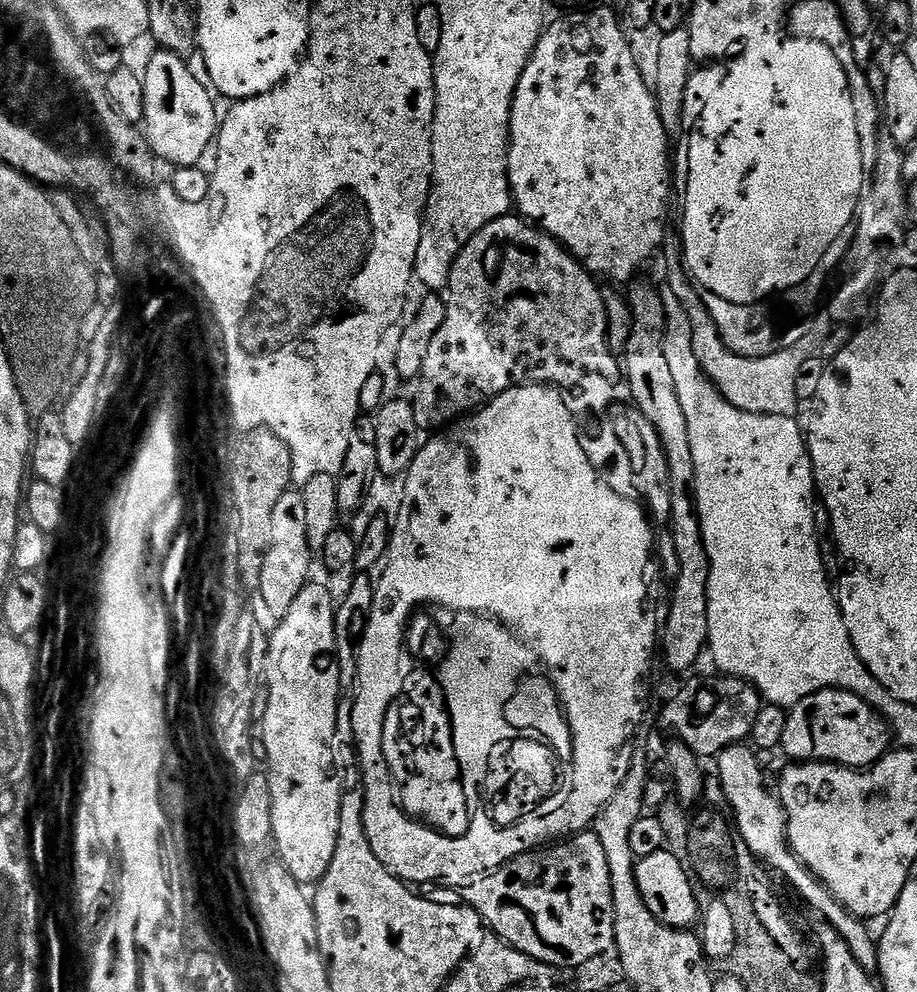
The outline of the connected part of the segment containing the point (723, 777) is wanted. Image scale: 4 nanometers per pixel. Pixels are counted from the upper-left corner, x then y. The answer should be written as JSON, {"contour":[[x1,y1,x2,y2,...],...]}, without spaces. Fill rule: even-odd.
{"contour":[[747,743,731,744,723,748,715,757,716,772,720,775,720,788,728,799,727,807,736,821,736,828,742,834,749,850,755,854,761,865,769,864,780,876,788,879,788,884,818,912,832,928,842,934,858,964,872,974,880,967,880,954,877,941,868,933,869,925,853,912,847,912,834,898,834,894,816,875,810,871,792,852,788,845,788,821,784,814,783,803,764,785,765,769,760,768,755,751],[773,796,773,797,772,797],[732,807,732,808,731,808]]}

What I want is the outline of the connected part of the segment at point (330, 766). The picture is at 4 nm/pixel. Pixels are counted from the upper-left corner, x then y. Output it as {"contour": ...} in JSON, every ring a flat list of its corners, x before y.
{"contour":[[310,582,294,598,294,606,285,616,279,617,276,629,270,632,268,664,266,675,266,687,270,694,270,706,266,706,266,714,262,721,264,727,264,748,268,751,268,767,266,773,270,784,270,797,273,799,273,832,274,848,280,851,279,859,282,861,288,873,299,880,301,885,312,886,328,873,332,866,332,859,338,846,338,826,340,825,340,803,344,801,346,789,340,785,340,776,336,773,336,748,332,743,338,740,336,735,336,715,338,714,338,702,340,701,340,661,338,659,338,641,336,638,336,610,337,605,332,604,332,596,324,584]]}

